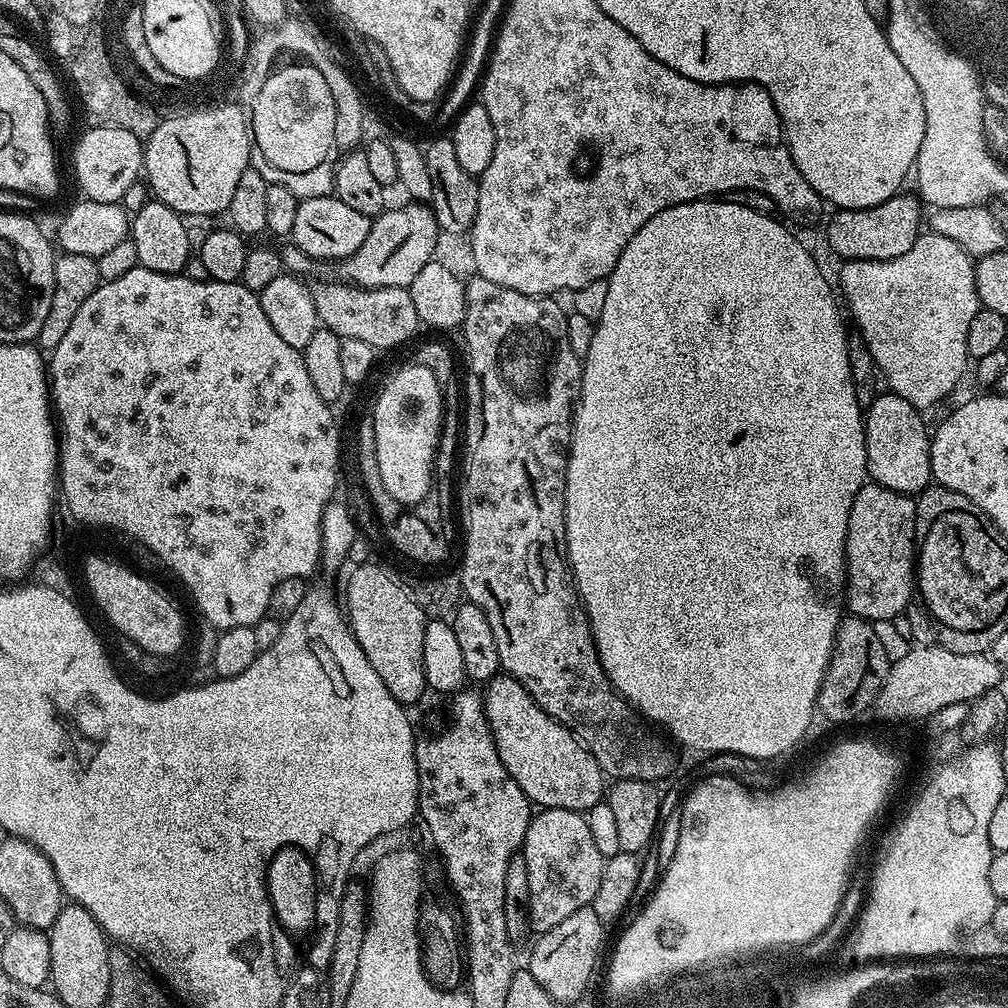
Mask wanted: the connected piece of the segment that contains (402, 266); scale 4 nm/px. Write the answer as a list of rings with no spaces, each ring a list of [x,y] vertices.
[[[407,202],[401,208],[389,207],[373,219],[366,242],[339,265],[345,281],[357,288],[407,288],[418,270],[431,262],[436,253],[436,239],[442,236],[436,215],[424,202]]]

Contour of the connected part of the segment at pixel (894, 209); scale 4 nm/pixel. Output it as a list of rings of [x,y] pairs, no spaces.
[[[915,195],[891,196],[886,202],[869,208],[841,208],[833,211],[828,224],[828,244],[841,256],[841,261],[849,260],[889,260],[902,258],[910,246],[922,234],[920,228],[920,208],[922,204]]]

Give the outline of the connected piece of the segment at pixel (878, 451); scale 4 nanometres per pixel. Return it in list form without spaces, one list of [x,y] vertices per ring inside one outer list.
[[[888,390],[877,395],[876,400],[866,409],[864,417],[864,437],[866,438],[866,462],[868,463],[869,477],[883,488],[905,494],[919,494],[933,483],[932,467],[930,466],[930,428],[924,425],[921,409],[915,408],[906,398]]]

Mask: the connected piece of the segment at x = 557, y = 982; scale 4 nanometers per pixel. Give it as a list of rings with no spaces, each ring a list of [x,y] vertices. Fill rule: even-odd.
[[[589,906],[574,910],[570,918],[558,922],[558,926],[554,926],[549,932],[541,932],[535,937],[536,945],[532,948],[532,957],[526,961],[526,967],[530,974],[534,974],[542,990],[546,990],[546,994],[556,1000],[557,1005],[563,999],[572,999],[577,994],[589,991],[588,983],[592,980],[596,959],[604,948],[604,928],[605,921],[600,920]]]

